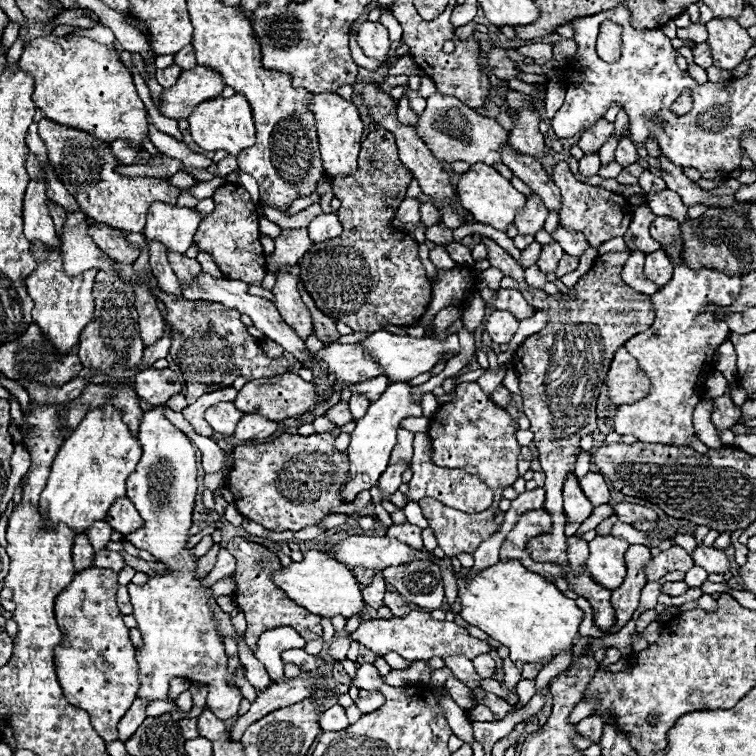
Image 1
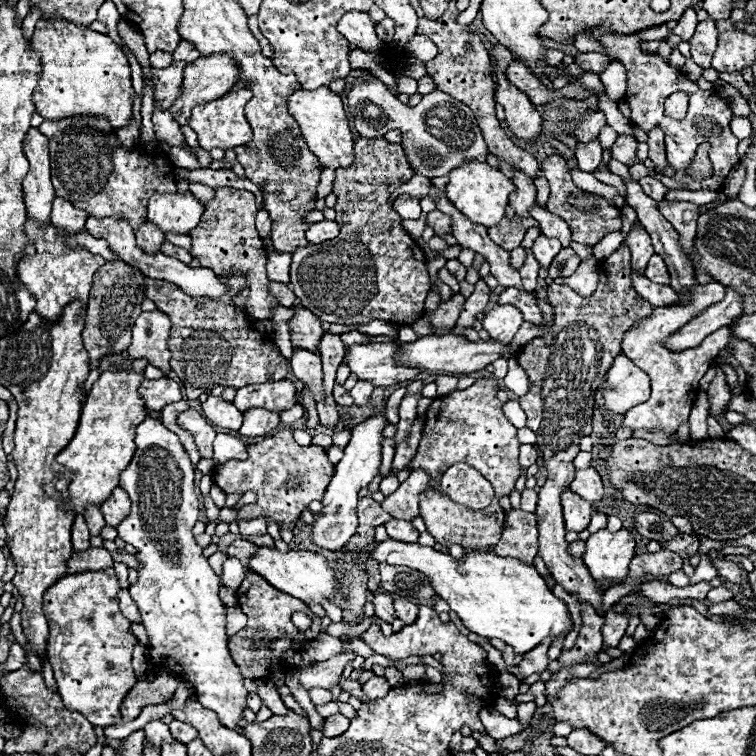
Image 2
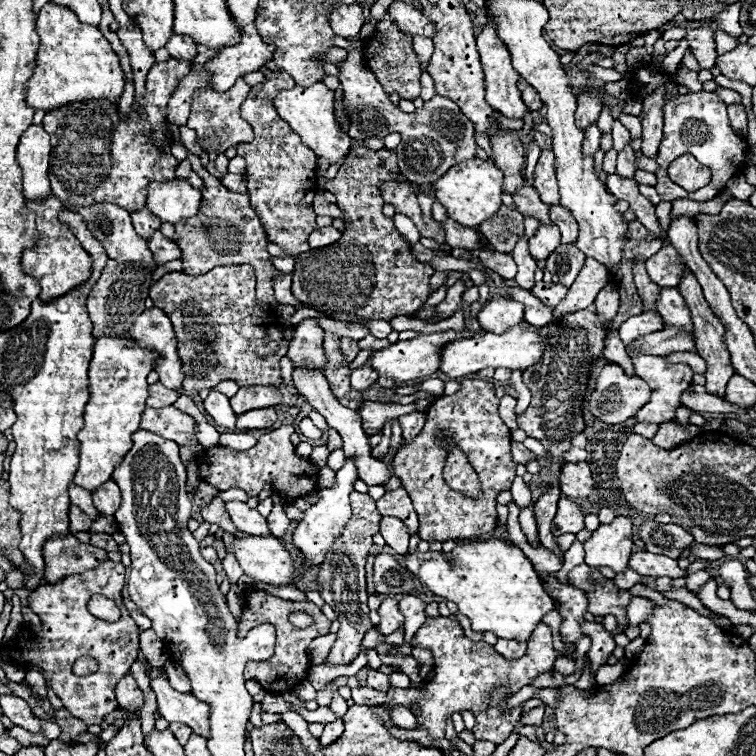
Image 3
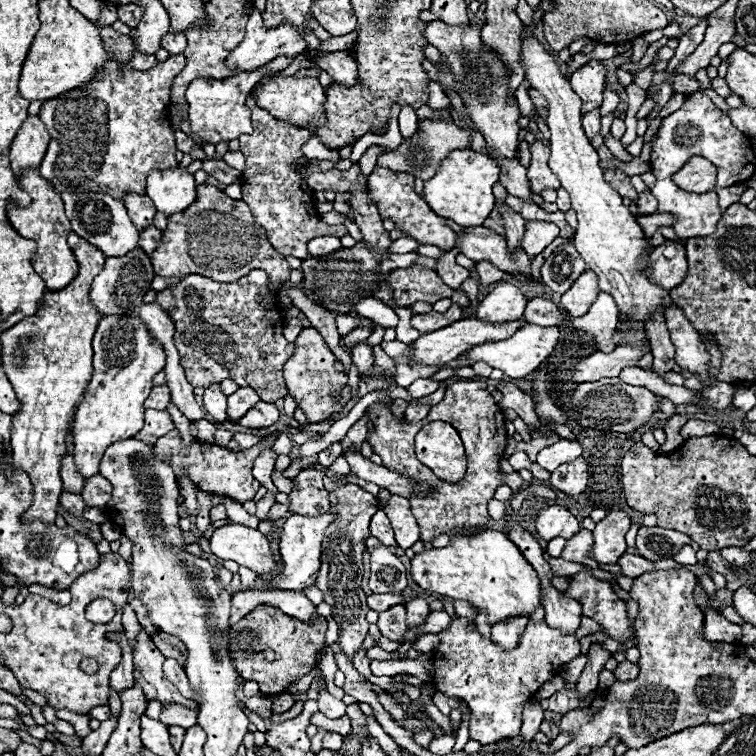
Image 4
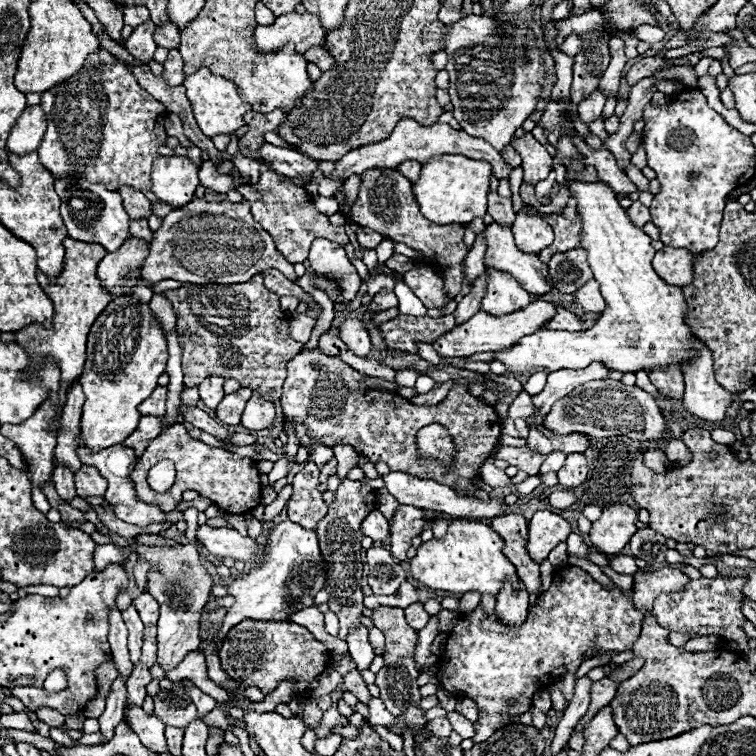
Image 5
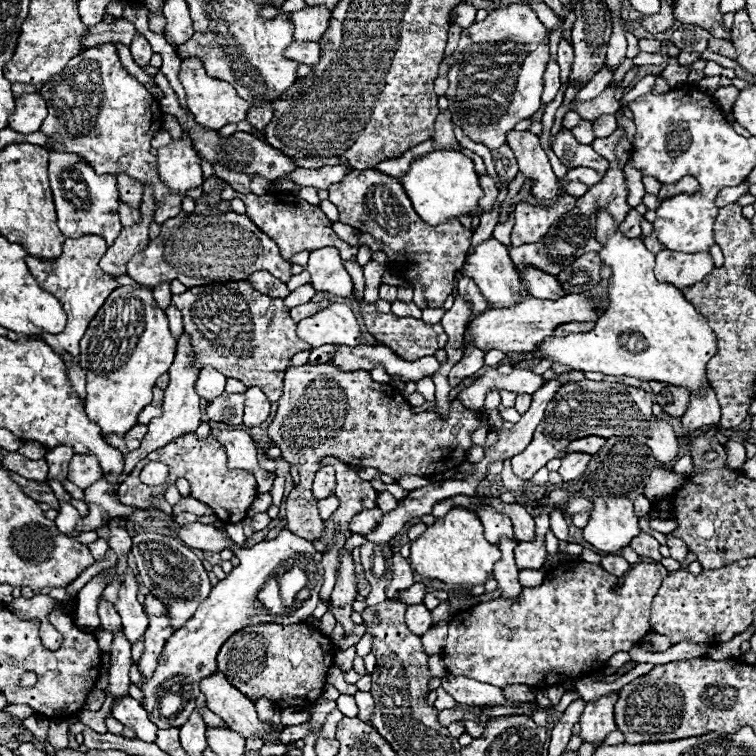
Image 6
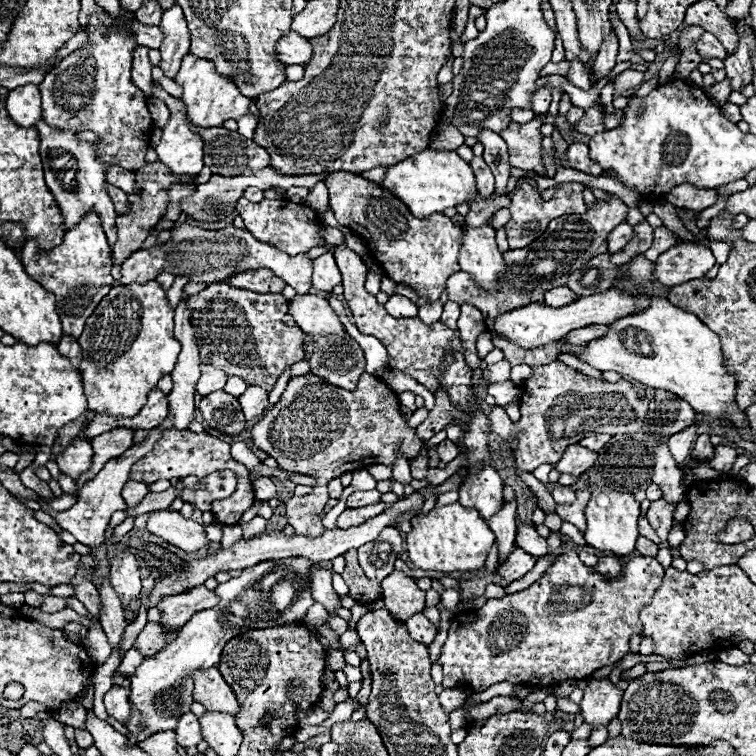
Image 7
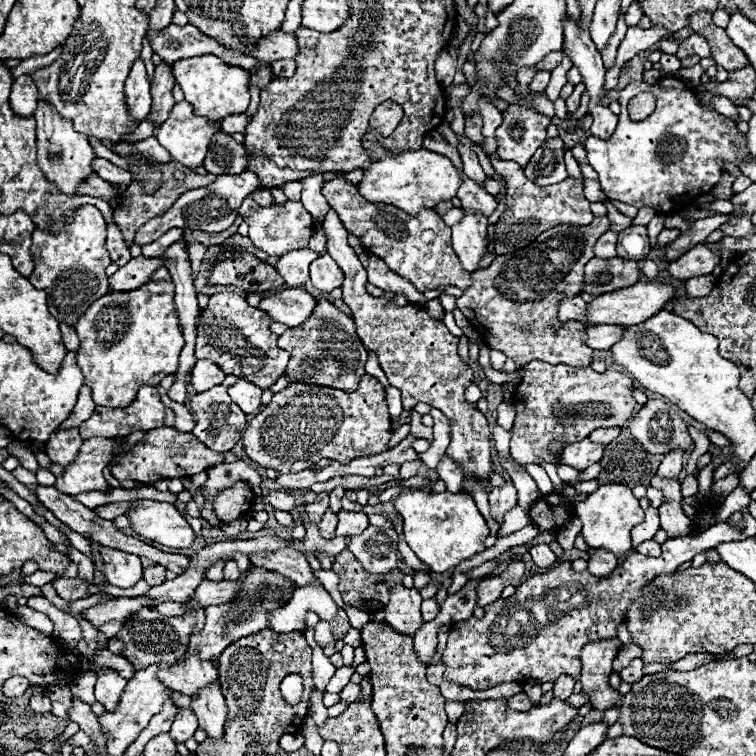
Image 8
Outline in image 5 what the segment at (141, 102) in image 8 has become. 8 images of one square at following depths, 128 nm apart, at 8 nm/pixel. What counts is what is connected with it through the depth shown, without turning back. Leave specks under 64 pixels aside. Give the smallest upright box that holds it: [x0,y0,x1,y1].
[124,20,156,62]

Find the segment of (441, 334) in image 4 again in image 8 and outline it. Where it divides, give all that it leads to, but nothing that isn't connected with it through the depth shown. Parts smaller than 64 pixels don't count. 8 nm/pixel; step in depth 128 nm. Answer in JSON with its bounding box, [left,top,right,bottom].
[586,282,676,326]

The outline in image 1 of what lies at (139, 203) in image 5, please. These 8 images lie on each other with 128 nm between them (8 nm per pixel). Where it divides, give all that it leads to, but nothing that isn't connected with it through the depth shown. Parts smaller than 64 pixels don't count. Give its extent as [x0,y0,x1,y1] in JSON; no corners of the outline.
[148,240,182,298]

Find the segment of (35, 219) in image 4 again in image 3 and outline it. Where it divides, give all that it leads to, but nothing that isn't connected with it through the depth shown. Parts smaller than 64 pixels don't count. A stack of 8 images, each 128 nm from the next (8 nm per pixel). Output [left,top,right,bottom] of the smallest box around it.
[22,196,92,302]

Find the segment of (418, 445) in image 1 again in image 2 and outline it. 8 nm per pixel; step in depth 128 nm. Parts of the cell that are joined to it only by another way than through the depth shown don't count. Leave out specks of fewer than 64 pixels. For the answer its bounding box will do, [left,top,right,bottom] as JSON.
[382,462,494,520]

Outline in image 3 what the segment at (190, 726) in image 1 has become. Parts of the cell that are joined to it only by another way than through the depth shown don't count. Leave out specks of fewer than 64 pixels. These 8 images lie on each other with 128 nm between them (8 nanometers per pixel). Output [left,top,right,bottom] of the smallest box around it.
[168,724,192,744]

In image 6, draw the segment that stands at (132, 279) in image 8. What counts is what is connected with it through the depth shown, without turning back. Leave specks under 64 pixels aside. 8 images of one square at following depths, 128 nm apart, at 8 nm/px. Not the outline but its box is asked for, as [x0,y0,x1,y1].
[128,210,316,308]

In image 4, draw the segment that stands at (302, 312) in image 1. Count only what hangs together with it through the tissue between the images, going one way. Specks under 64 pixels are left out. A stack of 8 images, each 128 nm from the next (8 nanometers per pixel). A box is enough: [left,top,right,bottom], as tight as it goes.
[284,326,352,422]

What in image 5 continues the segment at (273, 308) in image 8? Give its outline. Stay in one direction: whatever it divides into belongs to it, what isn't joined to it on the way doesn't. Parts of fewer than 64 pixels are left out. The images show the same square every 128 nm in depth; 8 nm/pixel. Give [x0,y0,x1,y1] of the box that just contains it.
[290,305,372,358]

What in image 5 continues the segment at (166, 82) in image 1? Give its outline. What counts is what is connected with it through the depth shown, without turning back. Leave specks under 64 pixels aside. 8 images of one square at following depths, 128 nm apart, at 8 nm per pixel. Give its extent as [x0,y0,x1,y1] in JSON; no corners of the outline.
[38,49,185,218]

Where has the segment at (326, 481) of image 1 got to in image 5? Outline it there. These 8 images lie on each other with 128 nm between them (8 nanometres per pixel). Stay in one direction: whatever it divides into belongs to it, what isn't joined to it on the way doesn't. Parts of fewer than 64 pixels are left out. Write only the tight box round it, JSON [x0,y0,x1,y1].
[130,424,261,514]

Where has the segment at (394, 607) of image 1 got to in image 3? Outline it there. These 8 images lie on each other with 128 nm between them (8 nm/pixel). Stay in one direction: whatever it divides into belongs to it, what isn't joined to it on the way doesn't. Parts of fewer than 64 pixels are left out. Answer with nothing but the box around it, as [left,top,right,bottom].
[400,596,426,642]

